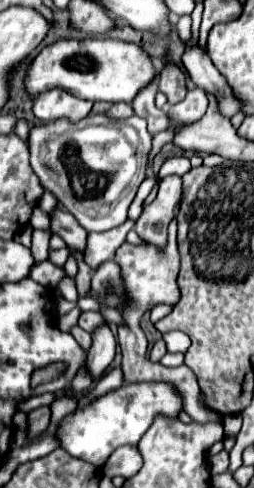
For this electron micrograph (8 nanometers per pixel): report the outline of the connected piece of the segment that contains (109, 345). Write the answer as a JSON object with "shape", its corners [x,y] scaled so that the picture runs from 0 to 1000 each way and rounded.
{"shape":[[[425,666],[386,670],[386,678],[362,682],[362,707],[346,715],[346,736],[331,748],[362,781],[386,781],[409,768],[409,760],[449,736],[449,715],[457,715],[457,695],[433,670]]]}

